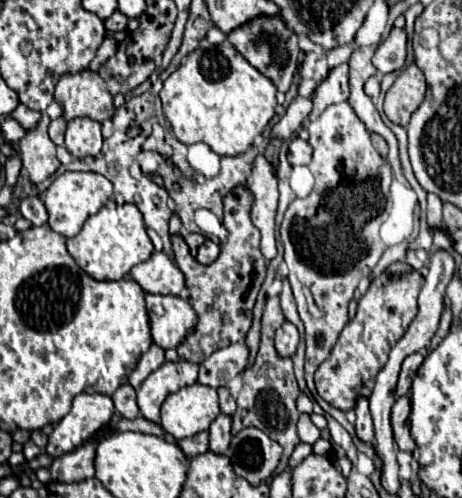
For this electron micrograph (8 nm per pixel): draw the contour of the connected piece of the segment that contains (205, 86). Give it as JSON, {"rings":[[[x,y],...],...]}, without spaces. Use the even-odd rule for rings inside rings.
{"rings":[[[223,42],[207,50],[197,48],[195,52],[191,52],[185,58],[185,62],[163,82],[163,90],[159,96],[163,102],[163,112],[177,140],[181,140],[183,144],[203,142],[219,156],[237,156],[247,152],[255,136],[263,134],[269,120],[275,116],[275,94],[277,88],[273,86],[273,82],[267,76],[263,76],[257,68],[253,68],[229,42]]]}

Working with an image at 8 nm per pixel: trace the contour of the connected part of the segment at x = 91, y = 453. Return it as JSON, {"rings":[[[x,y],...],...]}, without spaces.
{"rings":[[[99,440],[89,442],[73,450],[71,454],[63,454],[55,458],[49,472],[57,482],[81,482],[95,476],[95,450]]]}

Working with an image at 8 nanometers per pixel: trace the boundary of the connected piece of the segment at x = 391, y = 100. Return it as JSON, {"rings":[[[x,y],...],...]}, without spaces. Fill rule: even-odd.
{"rings":[[[415,64],[407,66],[385,94],[387,118],[395,124],[407,126],[411,114],[423,104],[425,92],[427,92],[427,84],[423,72]]]}

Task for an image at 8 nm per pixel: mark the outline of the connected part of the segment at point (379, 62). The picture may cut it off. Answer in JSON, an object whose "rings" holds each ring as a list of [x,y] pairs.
{"rings":[[[393,28],[391,34],[387,36],[387,40],[377,46],[373,64],[381,74],[389,74],[389,72],[397,72],[405,66],[405,56],[407,56],[405,30]]]}

